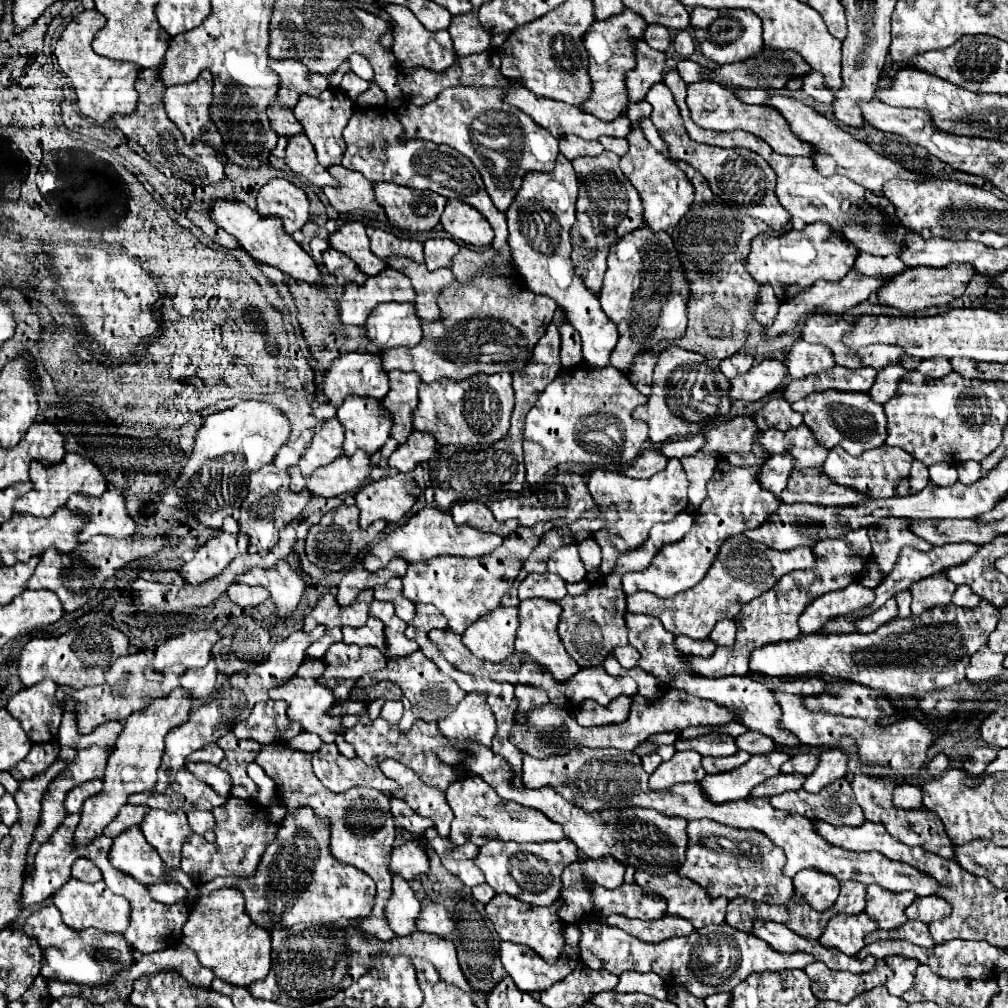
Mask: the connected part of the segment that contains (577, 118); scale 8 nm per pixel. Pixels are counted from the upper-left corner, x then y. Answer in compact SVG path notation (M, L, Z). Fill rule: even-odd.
M520 87L520 89L510 89L506 93L506 103L522 109L524 113L528 113L540 127L548 129L554 137L564 137L564 135L578 135L582 139L598 139L602 135L610 135L610 137L626 137L630 133L630 121L626 115L618 115L614 121L598 121L598 117L590 115L590 113L582 113L582 109L566 105L566 103L558 103L554 99L544 99L544 97L536 97L534 93L530 93L528 89Z

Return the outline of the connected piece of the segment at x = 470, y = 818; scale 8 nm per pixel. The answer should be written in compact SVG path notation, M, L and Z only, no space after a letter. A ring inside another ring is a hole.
M468 777L462 781L454 781L450 789L446 789L448 803L454 811L454 821L450 829L450 839L458 845L464 845L466 841L482 847L490 839L502 839L502 841L558 841L564 839L564 831L558 823L550 821L544 813L538 813L536 809L526 809L524 805L514 805L510 801L502 801L482 777Z

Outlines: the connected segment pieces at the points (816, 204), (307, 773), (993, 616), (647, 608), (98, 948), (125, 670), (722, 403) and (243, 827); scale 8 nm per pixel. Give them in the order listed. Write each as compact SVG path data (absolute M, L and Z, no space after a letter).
M670 69L664 75L664 83L670 87L670 91L674 93L676 105L680 107L680 115L684 119L684 127L688 131L688 135L698 141L698 143L708 143L708 145L716 145L716 147L746 147L758 155L762 155L766 161L770 161L772 169L778 173L778 187L776 187L776 195L780 199L780 203L788 209L788 213L794 219L800 219L804 223L816 223L816 221L824 221L828 223L834 231L840 231L844 241L852 243L854 247L858 247L862 253L872 253L872 255L900 255L902 251L906 251L904 245L904 237L908 235L908 229L904 229L898 213L894 215L886 215L882 209L872 207L866 202L865 191L858 183L854 183L842 175L832 175L832 177L822 177L816 169L810 157L786 157L786 155L778 155L770 149L770 145L766 145L764 141L758 141L758 137L754 137L752 133L710 133L698 125L694 125L694 121L690 119L690 109L686 105L686 83L682 81L682 77L678 77L676 69Z
M278 743L278 745L262 747L256 757L256 763L274 779L278 799L282 801L282 805L286 805L288 813L298 811L302 807L312 807L318 819L324 819L324 817L330 819L330 853L334 855L334 859L346 865L354 865L356 869L362 869L366 875L374 879L378 887L370 917L360 919L356 927L370 937L394 939L396 933L390 929L390 923L384 911L384 905L392 897L392 877L388 873L388 857L396 835L388 795L378 793L378 789L366 789L366 787L354 787L344 793L330 793L330 789L326 789L318 781L318 777L314 777L310 759L312 759L312 753L302 753L302 751L290 749L286 743Z
M982 601L974 609L962 609L950 603L938 609L928 609L922 617L888 621L874 633L866 635L802 635L794 641L754 649L750 655L750 673L768 677L804 677L814 673L826 681L846 679L896 697L906 697L914 691L944 689L966 679L966 665L970 665L970 657L986 645L998 619L998 609L994 609L988 601Z
M734 535L722 543L718 557L708 569L706 577L688 591L682 591L670 599L654 597L652 593L634 593L628 601L628 611L654 615L674 635L688 635L692 639L706 639L712 627L720 619L732 619L742 605L766 593L782 575L794 569L814 567L814 555L810 549L774 551L762 543L750 541L746 535Z
M44 905L32 913L24 923L24 933L34 937L42 949L42 969L40 975L46 979L58 979L88 987L110 985L118 973L134 965L134 949L128 945L120 933L98 933L96 929L74 931L64 925L58 909L54 905Z
M140 651L136 655L126 655L126 657L118 657L110 671L106 673L106 683L98 685L98 687L84 687L84 689L70 689L70 687L58 687L58 701L64 703L64 697L70 695L78 701L76 707L76 715L78 715L78 729L80 733L92 733L100 723L118 719L118 721L126 721L126 717L134 711L144 709L152 699L156 697L166 697L168 695L168 687L164 683L156 683L156 681L146 681L146 651Z
M670 345L658 357L658 363L654 369L652 395L648 397L648 403L636 407L632 415L648 423L652 443L664 443L668 439L706 429L720 417L726 417L720 413L728 411L730 405L732 405L730 381L724 377L720 367L712 365L712 361L700 353L692 353L692 351Z
M228 797L226 805L214 807L211 812L216 820L216 841L208 843L202 835L192 833L182 847L182 871L194 881L194 887L202 887L220 875L254 875L262 853L282 827L280 823L266 821L266 807L260 807L258 801L242 801L238 797Z

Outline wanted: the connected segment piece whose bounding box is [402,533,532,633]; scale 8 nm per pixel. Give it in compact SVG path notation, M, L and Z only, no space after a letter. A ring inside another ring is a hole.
M516 533L509 536L507 537L509 539L506 539L490 555L472 557L472 559L440 555L430 561L412 563L406 571L406 577L402 579L404 597L410 599L412 603L430 603L438 607L448 619L448 627L454 629L454 633L462 633L480 615L500 605L502 595L510 591L524 560L532 551Z

